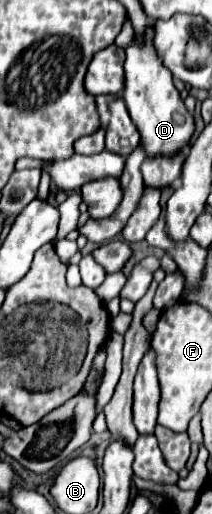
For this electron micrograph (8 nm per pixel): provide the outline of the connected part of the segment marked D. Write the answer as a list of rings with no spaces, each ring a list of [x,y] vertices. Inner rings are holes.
[[[147,29],[147,41],[145,45],[139,47],[139,43],[133,39],[131,45],[125,49],[127,59],[125,59],[125,89],[123,89],[123,101],[129,109],[131,119],[135,121],[139,133],[141,133],[141,143],[147,151],[149,157],[155,155],[171,155],[177,149],[185,147],[195,131],[193,117],[187,113],[179,91],[173,85],[173,77],[169,69],[161,63],[161,59],[155,53],[153,47],[153,29]]]

